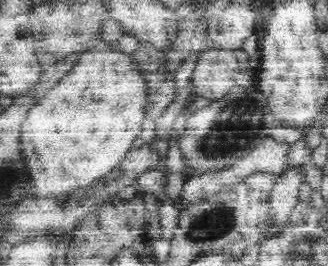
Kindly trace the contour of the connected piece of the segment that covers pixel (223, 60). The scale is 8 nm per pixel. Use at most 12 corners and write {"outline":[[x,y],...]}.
{"outline":[[206,49],[192,81],[196,95],[216,101],[242,72],[232,49]]}

